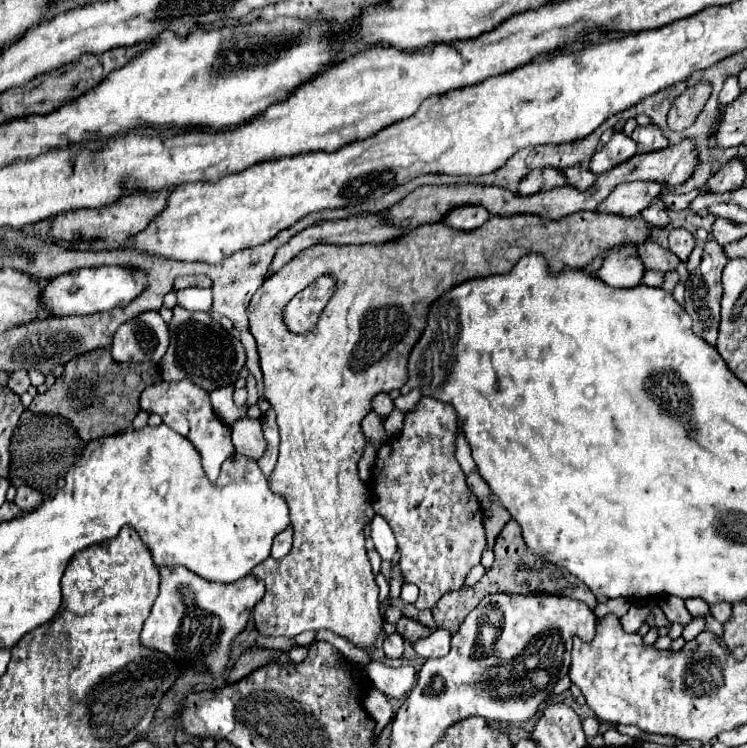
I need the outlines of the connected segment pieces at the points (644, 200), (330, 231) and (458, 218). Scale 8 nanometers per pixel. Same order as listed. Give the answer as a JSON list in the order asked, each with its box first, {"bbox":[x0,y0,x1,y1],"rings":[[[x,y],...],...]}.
[{"bbox":[597,181,661,217],"rings":[[[633,181],[617,185],[611,195],[597,207],[599,213],[615,213],[623,217],[637,217],[661,191],[655,181]]]},{"bbox":[269,213,401,275],"rings":[[[369,213],[369,215],[365,215],[365,217],[349,217],[349,219],[341,219],[341,221],[323,221],[323,223],[319,223],[319,225],[313,225],[313,227],[303,229],[303,231],[297,233],[295,237],[291,237],[289,243],[285,243],[285,245],[277,251],[277,255],[275,255],[273,263],[271,263],[269,275],[277,273],[283,265],[287,265],[299,251],[303,251],[303,249],[307,249],[307,247],[311,247],[311,245],[317,245],[317,243],[347,243],[347,245],[349,245],[349,243],[383,243],[383,241],[395,239],[395,237],[399,237],[399,235],[401,235],[401,231],[399,231],[397,227],[389,225],[387,221],[383,221],[377,213]]]},{"bbox":[441,205,487,231],"rings":[[[461,205],[459,209],[451,209],[451,213],[447,213],[447,217],[443,217],[441,223],[451,225],[451,229],[471,231],[473,215],[487,215],[487,209],[483,209],[481,205]]]}]

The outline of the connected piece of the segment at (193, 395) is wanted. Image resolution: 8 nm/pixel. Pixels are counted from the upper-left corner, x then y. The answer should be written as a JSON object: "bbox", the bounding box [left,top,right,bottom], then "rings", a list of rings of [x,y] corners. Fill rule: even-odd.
{"bbox":[139,381,235,483],"rings":[[[159,381],[157,385],[151,385],[141,393],[139,405],[147,413],[161,415],[163,423],[169,425],[173,431],[189,437],[189,441],[195,445],[195,449],[203,457],[205,475],[209,477],[211,483],[215,483],[219,477],[221,463],[227,457],[231,457],[235,453],[235,449],[231,443],[229,427],[223,425],[223,421],[219,421],[219,417],[215,417],[215,413],[211,409],[209,393],[199,389],[199,385],[193,385],[191,381],[177,381],[177,383],[175,381]]]}

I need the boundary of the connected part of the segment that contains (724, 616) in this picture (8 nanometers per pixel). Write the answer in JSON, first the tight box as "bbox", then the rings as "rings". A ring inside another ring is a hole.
{"bbox":[711,605,731,623],"rings":[[[711,605],[711,615],[721,621],[727,623],[731,619],[731,605]]]}

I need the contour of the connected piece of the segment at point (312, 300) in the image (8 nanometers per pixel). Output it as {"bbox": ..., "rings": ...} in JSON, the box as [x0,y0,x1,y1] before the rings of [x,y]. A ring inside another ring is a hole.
{"bbox":[283,275,335,333],"rings":[[[331,275],[319,277],[317,283],[311,283],[307,289],[297,293],[283,309],[283,323],[287,323],[287,329],[295,333],[315,329],[319,313],[325,309],[331,293],[335,293],[335,279]]]}

